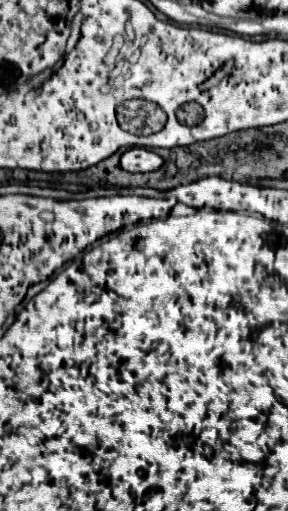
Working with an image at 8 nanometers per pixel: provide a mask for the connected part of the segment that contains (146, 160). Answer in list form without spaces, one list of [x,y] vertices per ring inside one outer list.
[[[130,148],[120,156],[120,168],[126,172],[152,172],[162,166],[162,158],[146,148]]]

